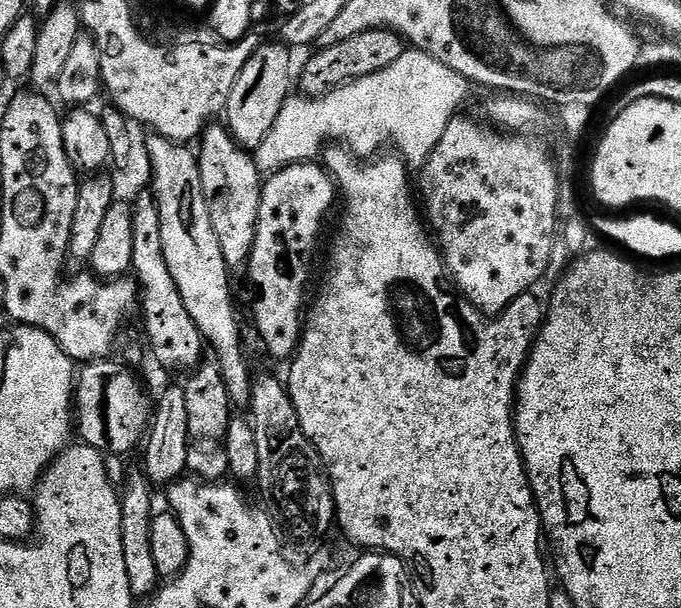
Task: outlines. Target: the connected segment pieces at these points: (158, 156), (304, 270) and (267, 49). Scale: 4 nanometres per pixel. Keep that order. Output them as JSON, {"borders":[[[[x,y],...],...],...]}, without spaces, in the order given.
{"borders":[[[[155,134],[148,137],[150,162],[152,163],[151,191],[158,214],[161,216],[162,252],[165,254],[166,264],[170,274],[177,283],[182,302],[185,303],[187,313],[198,326],[205,343],[210,345],[216,354],[215,363],[218,364],[224,378],[229,398],[233,405],[247,405],[251,401],[253,372],[250,372],[250,364],[242,344],[242,330],[234,308],[232,298],[232,284],[228,281],[230,269],[226,258],[222,258],[222,246],[218,246],[218,234],[214,234],[214,226],[210,226],[210,210],[206,210],[206,198],[202,190],[202,178],[200,177],[200,162],[195,151],[183,143],[168,140],[164,136]]],[[[316,162],[291,164],[281,172],[273,172],[260,189],[256,241],[248,255],[246,273],[248,292],[252,295],[252,324],[265,350],[276,360],[287,361],[300,347],[304,295],[312,280],[316,239],[335,200],[336,182],[328,169]]],[[[261,43],[254,54],[242,66],[238,78],[234,82],[234,90],[230,90],[230,98],[226,109],[226,127],[232,137],[245,150],[254,150],[274,130],[274,122],[278,122],[278,114],[282,114],[282,106],[294,92],[294,68],[292,72],[292,56],[289,45]]]]}

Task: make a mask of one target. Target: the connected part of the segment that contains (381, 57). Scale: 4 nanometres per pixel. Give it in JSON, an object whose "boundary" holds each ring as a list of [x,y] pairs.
{"boundary":[[[388,28],[366,30],[362,34],[354,34],[354,38],[346,38],[346,42],[338,42],[338,46],[326,46],[316,50],[316,53],[304,64],[304,69],[298,72],[298,88],[306,96],[325,96],[341,84],[350,80],[366,78],[378,70],[386,70],[402,58],[406,50],[406,41],[397,32]]]}

